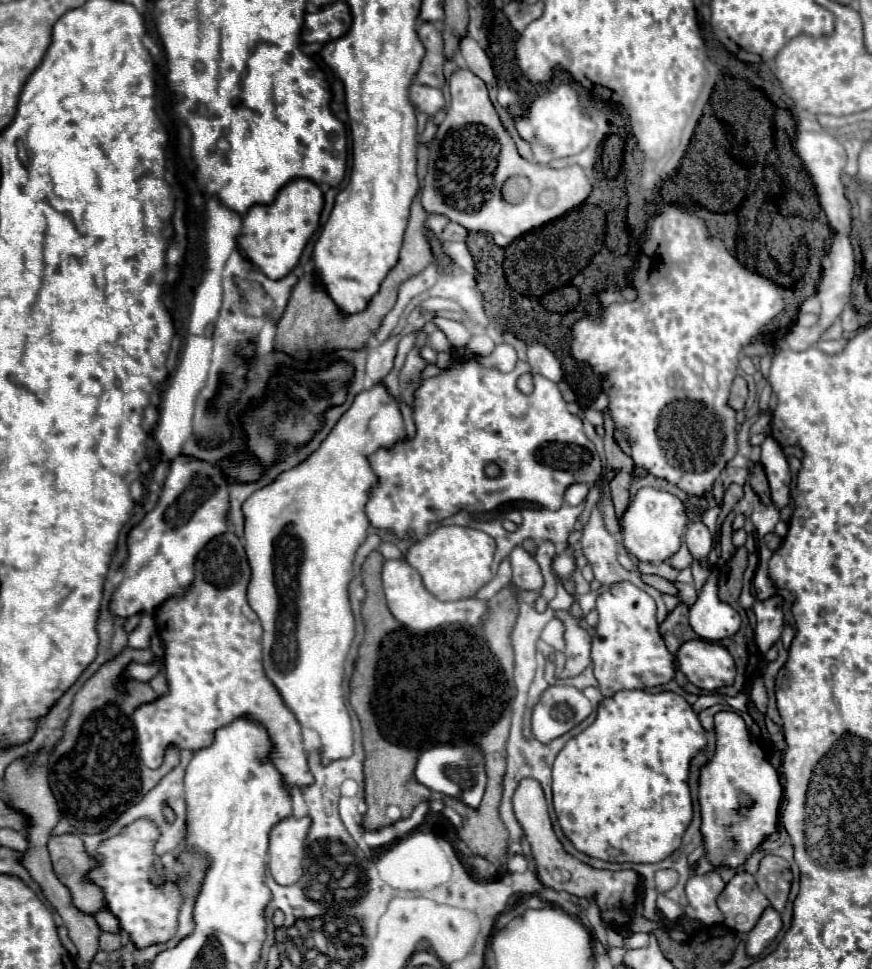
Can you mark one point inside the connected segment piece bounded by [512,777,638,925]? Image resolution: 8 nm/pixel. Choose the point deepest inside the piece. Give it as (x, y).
(615, 891)

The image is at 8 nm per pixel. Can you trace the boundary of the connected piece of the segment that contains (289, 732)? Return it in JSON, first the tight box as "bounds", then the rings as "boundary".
{"bounds":[134,533,314,789],"boundary":[[[224,533],[214,537],[196,559],[196,579],[194,585],[186,591],[184,597],[168,599],[154,613],[158,623],[158,635],[166,645],[166,681],[168,693],[158,697],[152,703],[144,703],[134,713],[134,725],[138,733],[138,747],[144,765],[162,765],[164,753],[170,745],[178,749],[188,749],[196,753],[198,749],[206,749],[214,741],[214,733],[220,727],[230,725],[236,719],[250,719],[260,723],[270,737],[272,751],[268,759],[280,771],[282,781],[288,789],[306,789],[312,785],[314,777],[308,771],[306,753],[302,747],[300,723],[292,715],[292,711],[284,705],[276,687],[266,679],[262,669],[262,625],[256,613],[250,609],[246,601],[246,585],[250,581],[250,567],[240,539],[234,533]]]}

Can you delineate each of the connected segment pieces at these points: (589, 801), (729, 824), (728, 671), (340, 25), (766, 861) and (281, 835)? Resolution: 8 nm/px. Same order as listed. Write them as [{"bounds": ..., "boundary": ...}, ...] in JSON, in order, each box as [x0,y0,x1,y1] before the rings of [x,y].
[{"bounds":[552,691,706,863],"boundary":[[[618,691],[598,705],[596,721],[572,737],[558,753],[552,769],[554,811],[574,847],[604,861],[658,863],[672,855],[692,821],[688,789],[690,759],[706,747],[706,735],[692,705],[670,691]]]},{"bounds":[698,709,782,869],"boundary":[[[732,709],[718,711],[714,715],[714,731],[714,755],[702,765],[698,775],[704,855],[714,867],[738,869],[772,833],[778,831],[782,783],[778,771],[766,759],[758,739],[750,735],[740,713]]]},{"bounds":[678,639,736,691],"boundary":[[[704,639],[686,641],[678,649],[678,663],[688,681],[704,691],[730,685],[736,677],[732,655],[722,645]]]},{"bounds":[304,1,352,43],"boundary":[[[336,1],[320,7],[314,13],[306,13],[304,17],[304,43],[328,43],[344,33],[348,33],[352,25],[350,7],[346,1]]]},{"bounds":[756,855,792,911],"boundary":[[[776,855],[764,857],[756,873],[756,881],[760,885],[760,891],[772,903],[772,907],[776,911],[782,911],[788,901],[790,883],[792,883],[792,871],[790,871],[788,861]]]},{"bounds":[268,817,308,885],"boundary":[[[308,817],[284,819],[270,833],[268,867],[278,885],[292,885],[302,877],[304,839],[308,833]]]}]

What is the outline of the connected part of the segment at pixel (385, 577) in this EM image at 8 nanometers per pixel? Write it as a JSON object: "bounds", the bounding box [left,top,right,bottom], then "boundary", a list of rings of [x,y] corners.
{"bounds":[382,557,486,631],"boundary":[[[402,557],[394,561],[386,561],[382,569],[382,583],[384,583],[384,593],[388,601],[388,609],[392,615],[406,627],[416,629],[416,631],[432,631],[442,625],[478,625],[482,623],[482,615],[486,613],[486,601],[478,599],[460,599],[460,601],[440,601],[436,599],[422,583],[422,577],[418,571]]]}

